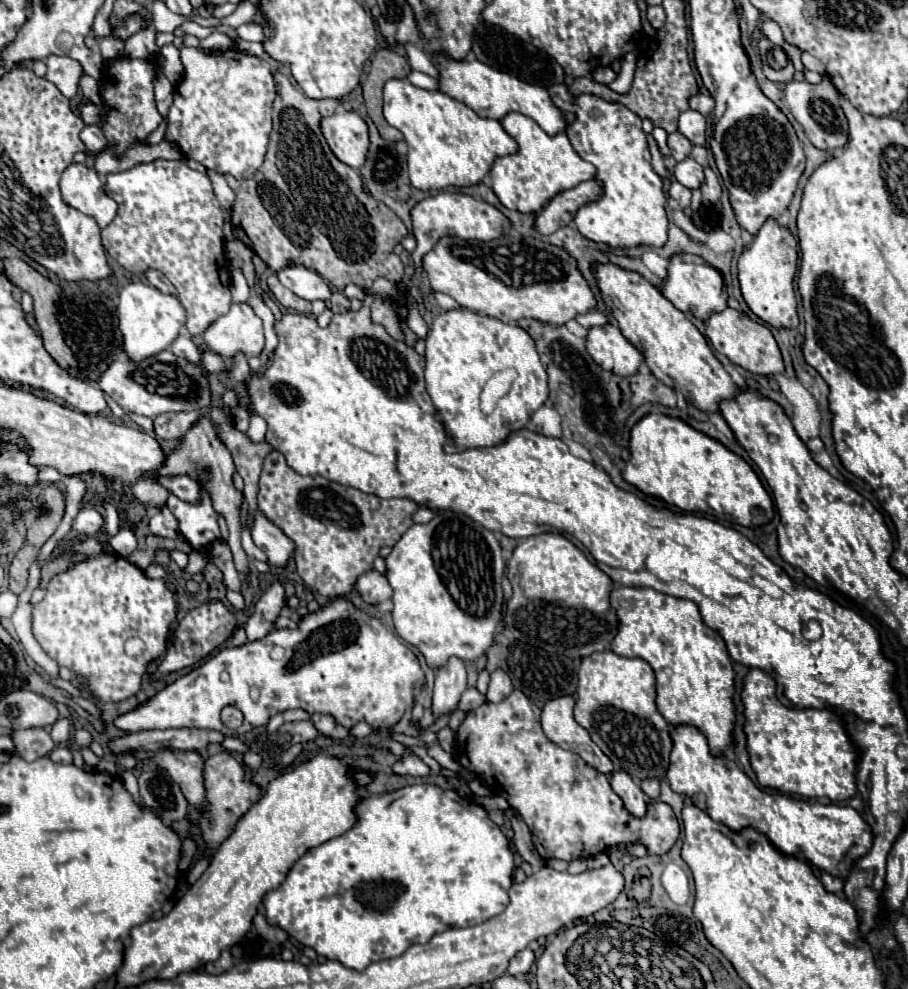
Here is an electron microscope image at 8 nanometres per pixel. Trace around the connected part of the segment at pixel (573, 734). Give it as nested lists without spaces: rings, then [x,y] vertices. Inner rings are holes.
[[[559,697],[549,701],[541,713],[543,733],[559,747],[577,753],[589,767],[611,777],[613,763],[591,741],[589,733],[581,725],[577,725],[577,721],[573,719],[573,705],[573,697]]]

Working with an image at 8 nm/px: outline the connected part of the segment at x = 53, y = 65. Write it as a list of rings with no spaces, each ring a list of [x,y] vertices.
[[[49,55],[45,59],[47,63],[47,75],[45,79],[51,81],[65,97],[73,99],[79,89],[79,79],[85,75],[83,67],[79,61],[71,57],[59,57],[59,55]]]

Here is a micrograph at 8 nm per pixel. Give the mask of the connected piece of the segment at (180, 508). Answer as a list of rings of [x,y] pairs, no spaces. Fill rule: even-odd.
[[[201,489],[201,503],[199,505],[189,505],[181,501],[179,497],[171,495],[167,499],[167,507],[179,521],[181,533],[187,537],[191,547],[195,551],[207,551],[211,543],[215,543],[219,535],[217,527],[217,511],[211,505],[211,497],[207,491]]]

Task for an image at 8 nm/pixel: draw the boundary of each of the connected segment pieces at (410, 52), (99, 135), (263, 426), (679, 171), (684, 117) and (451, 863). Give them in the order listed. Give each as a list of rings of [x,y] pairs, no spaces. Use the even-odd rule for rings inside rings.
[[[407,43],[404,45],[404,49],[407,54],[408,62],[415,71],[427,73],[427,75],[431,75],[431,77],[439,77],[439,69],[437,69],[437,65],[435,65],[435,63],[421,51],[420,47]]]
[[[87,125],[81,131],[81,141],[85,143],[87,151],[91,151],[95,155],[99,155],[99,153],[103,153],[107,149],[107,139],[105,139],[101,127],[97,127],[97,125]]]
[[[251,413],[251,421],[249,421],[249,429],[247,429],[249,439],[255,441],[255,443],[259,443],[259,441],[265,439],[265,431],[267,431],[267,423],[259,415]]]
[[[687,157],[685,161],[675,165],[675,179],[689,189],[699,189],[703,183],[703,167]]]
[[[693,109],[681,113],[679,117],[679,133],[683,133],[693,145],[699,145],[699,147],[705,147],[705,129],[707,129],[707,123],[705,123],[705,117]]]
[[[423,783],[423,785],[407,785],[397,791],[389,791],[389,793],[361,797],[355,805],[355,815],[357,815],[357,823],[347,833],[343,833],[319,847],[309,849],[299,861],[295,861],[295,865],[287,873],[287,879],[281,883],[281,887],[269,891],[263,897],[265,917],[267,917],[269,925],[273,925],[273,927],[281,925],[283,931],[287,931],[299,943],[313,947],[319,955],[333,959],[333,961],[341,961],[345,967],[361,971],[373,961],[401,955],[409,945],[427,943],[433,935],[437,935],[441,931],[441,923],[447,927],[469,927],[469,925],[477,925],[477,923],[483,923],[483,921],[499,915],[503,911],[503,907],[507,907],[507,903],[509,903],[507,891],[511,887],[511,877],[513,877],[513,867],[515,867],[513,853],[509,851],[507,837],[487,817],[485,809],[481,805],[457,795],[457,791],[443,791],[441,787]]]

